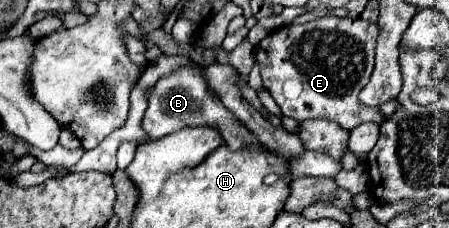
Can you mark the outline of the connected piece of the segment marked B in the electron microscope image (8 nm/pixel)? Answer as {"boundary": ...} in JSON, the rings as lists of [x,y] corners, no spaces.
{"boundary":[[[188,64],[184,68],[180,68],[180,72],[176,72],[176,76],[168,76],[168,78],[162,78],[156,82],[156,86],[152,88],[148,110],[142,118],[142,130],[148,134],[148,138],[162,138],[184,126],[212,126],[224,136],[226,146],[234,148],[234,150],[238,150],[242,146],[264,148],[262,144],[258,144],[258,140],[254,136],[250,136],[250,132],[236,120],[236,116],[232,116],[232,112],[228,112],[220,104],[220,100],[210,96],[208,84],[202,78],[200,66],[188,66]]]}

